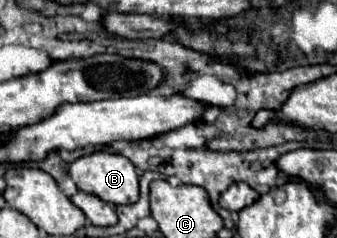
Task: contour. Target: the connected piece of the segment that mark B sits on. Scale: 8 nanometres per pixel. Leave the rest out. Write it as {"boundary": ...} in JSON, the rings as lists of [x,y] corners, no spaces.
{"boundary":[[[96,151],[96,153],[84,155],[74,163],[70,163],[70,177],[80,191],[92,193],[106,203],[130,205],[138,201],[138,175],[130,159],[126,159],[124,155],[108,153],[108,151]]]}

